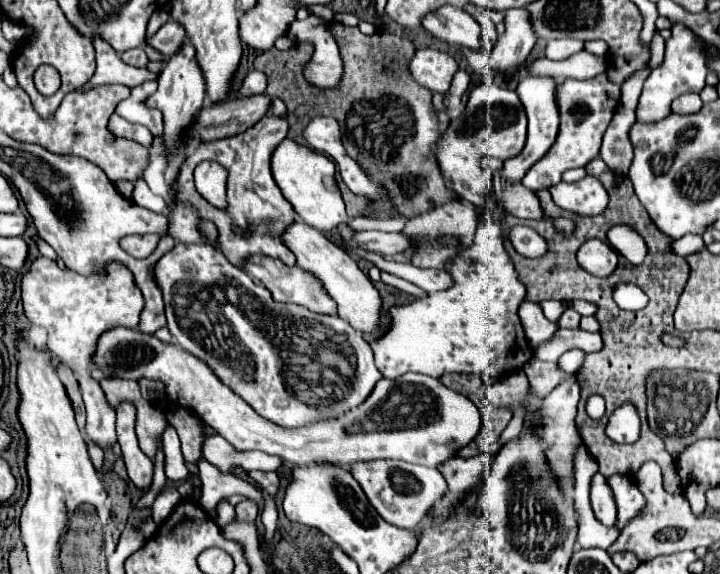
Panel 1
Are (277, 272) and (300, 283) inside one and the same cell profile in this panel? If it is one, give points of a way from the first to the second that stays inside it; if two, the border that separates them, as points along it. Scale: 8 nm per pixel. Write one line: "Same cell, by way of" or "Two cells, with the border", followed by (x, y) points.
Same cell, by way of (288, 283)

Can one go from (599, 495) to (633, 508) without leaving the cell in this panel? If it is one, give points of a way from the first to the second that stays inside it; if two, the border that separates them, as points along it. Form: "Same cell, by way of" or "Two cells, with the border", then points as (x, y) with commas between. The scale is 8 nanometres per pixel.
Two cells, with the border (607, 479), (609, 489), (612, 489), (613, 501), (615, 501), (616, 503), (617, 520), (614, 526)

